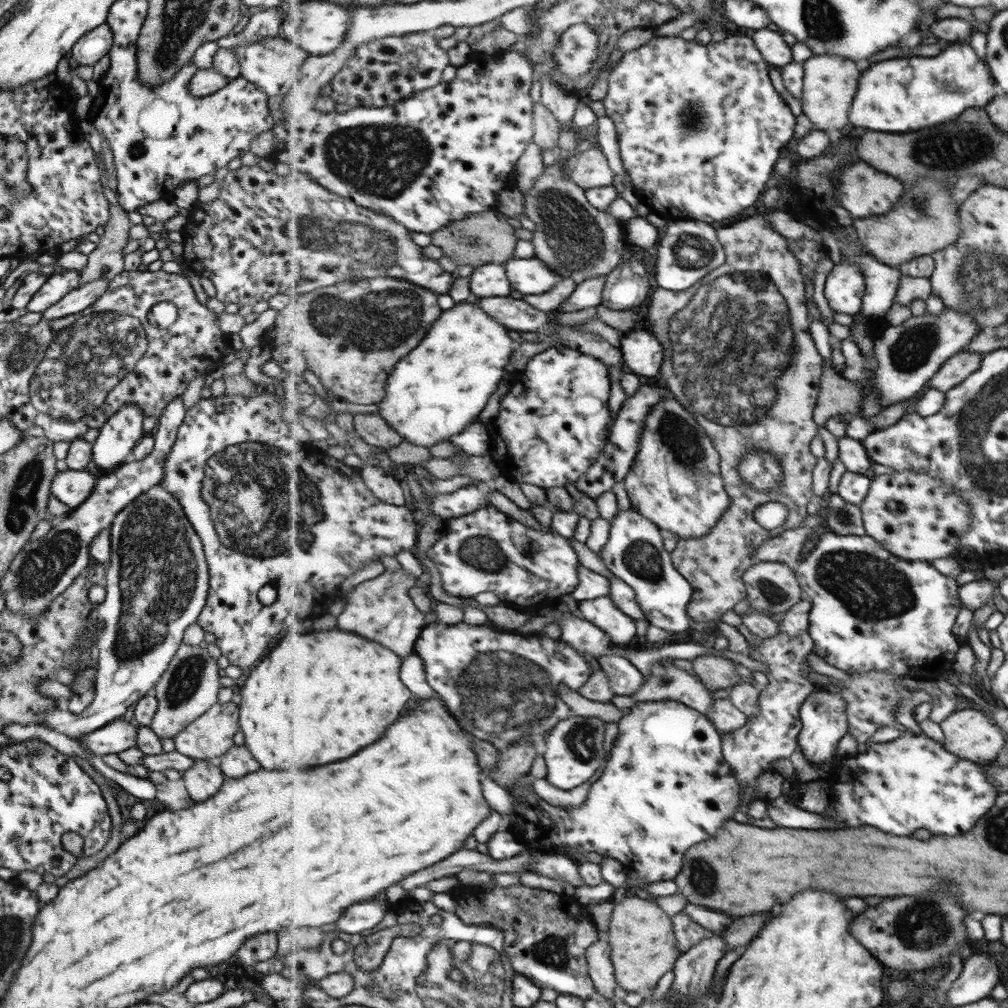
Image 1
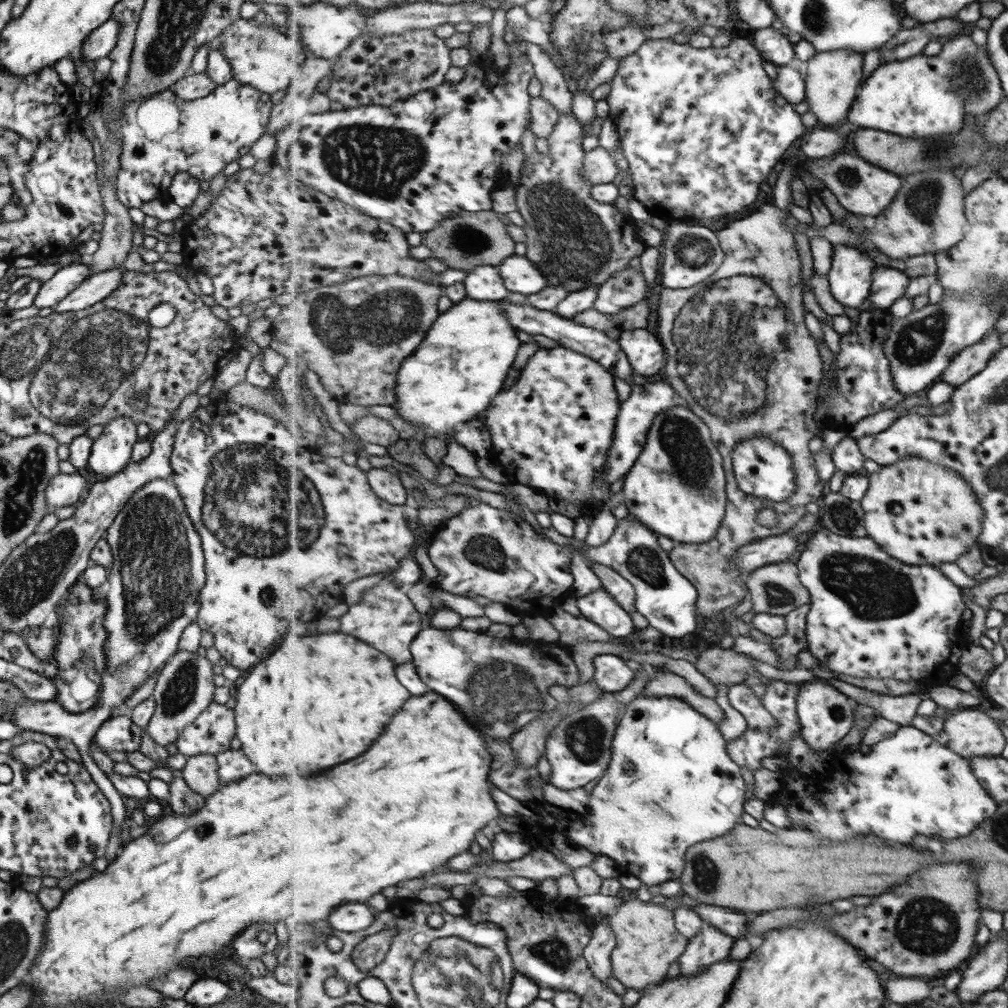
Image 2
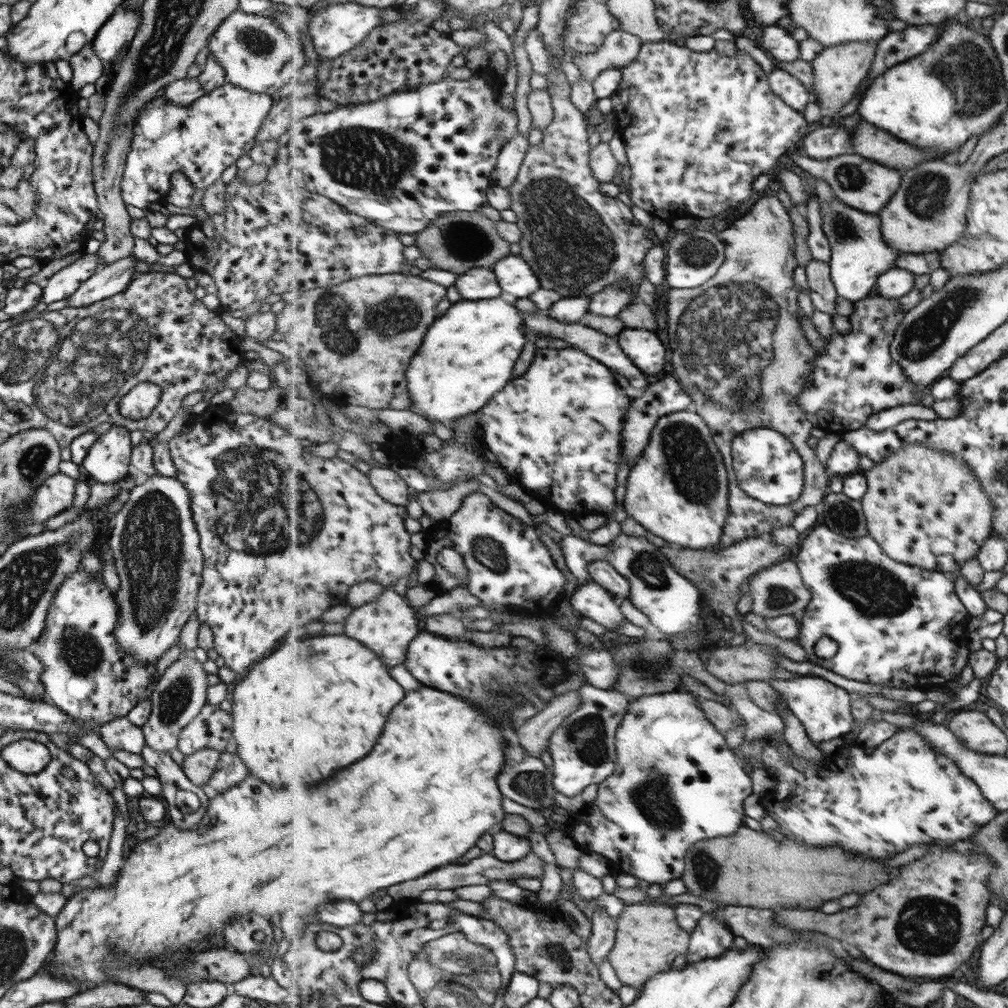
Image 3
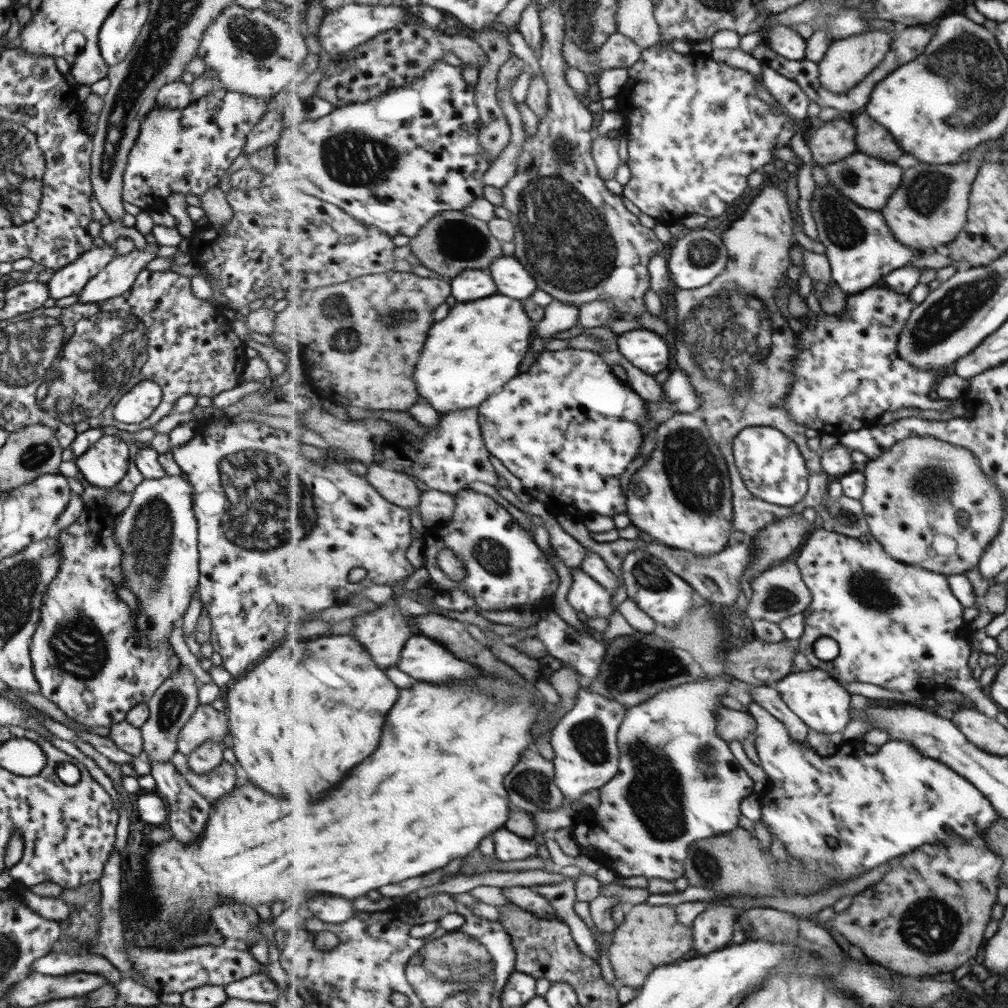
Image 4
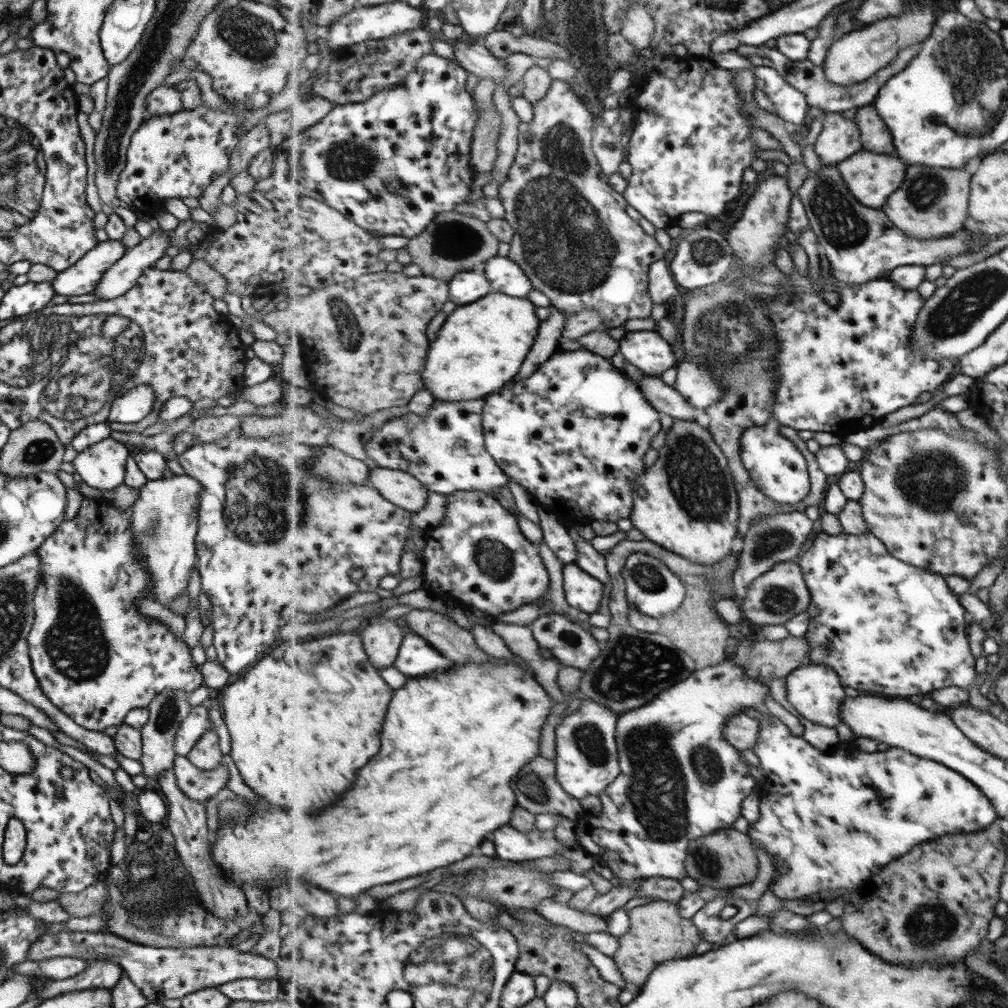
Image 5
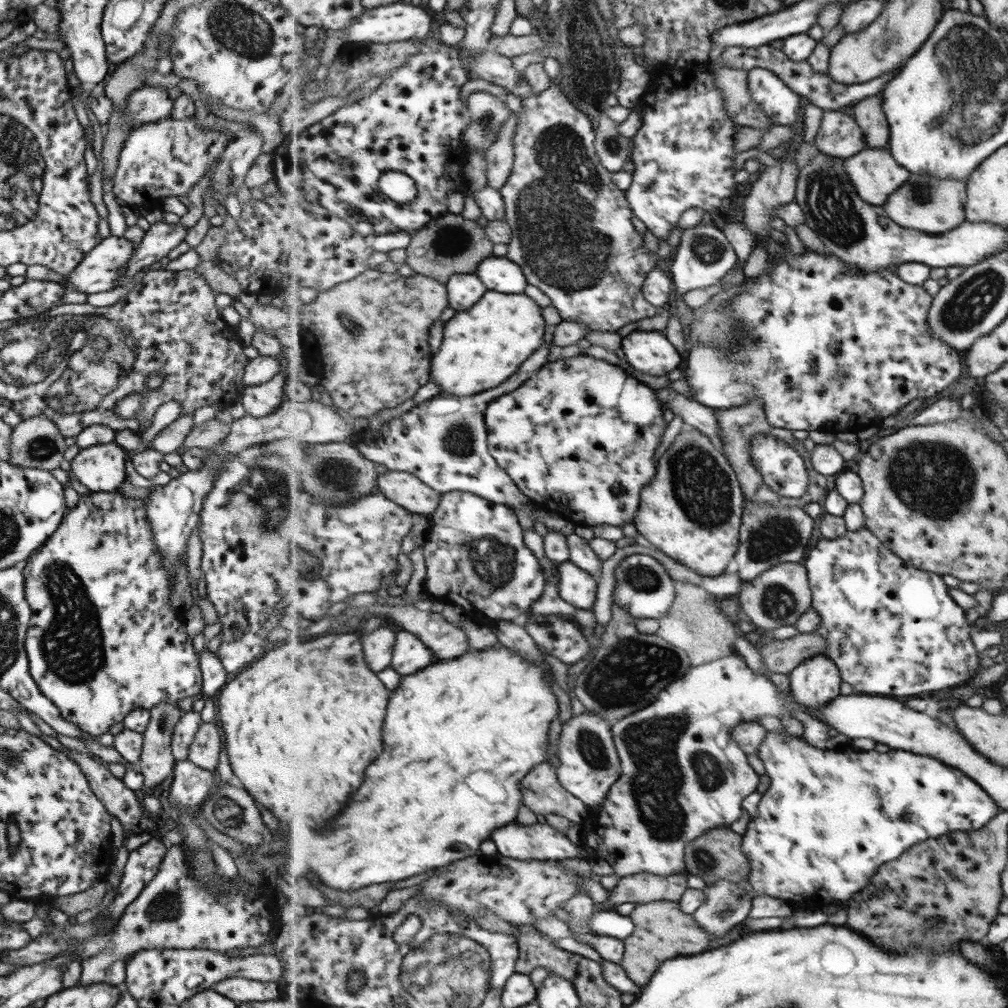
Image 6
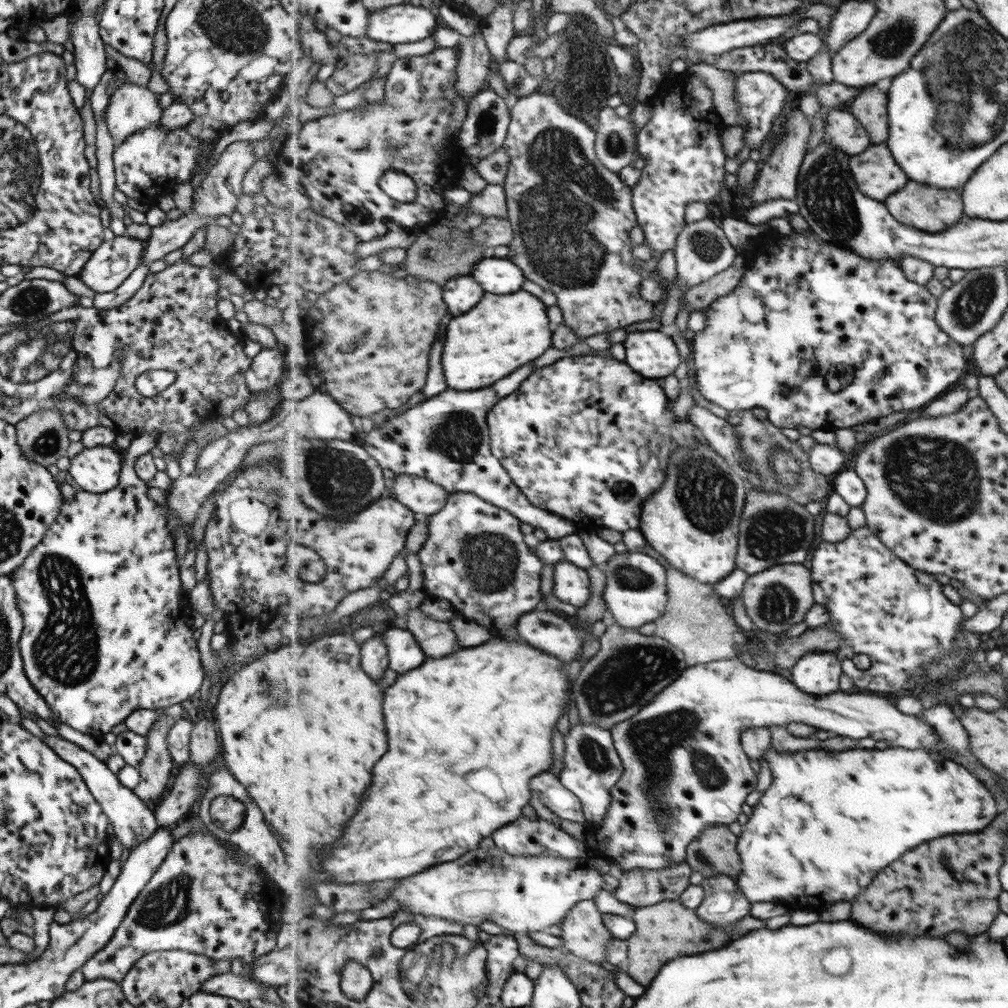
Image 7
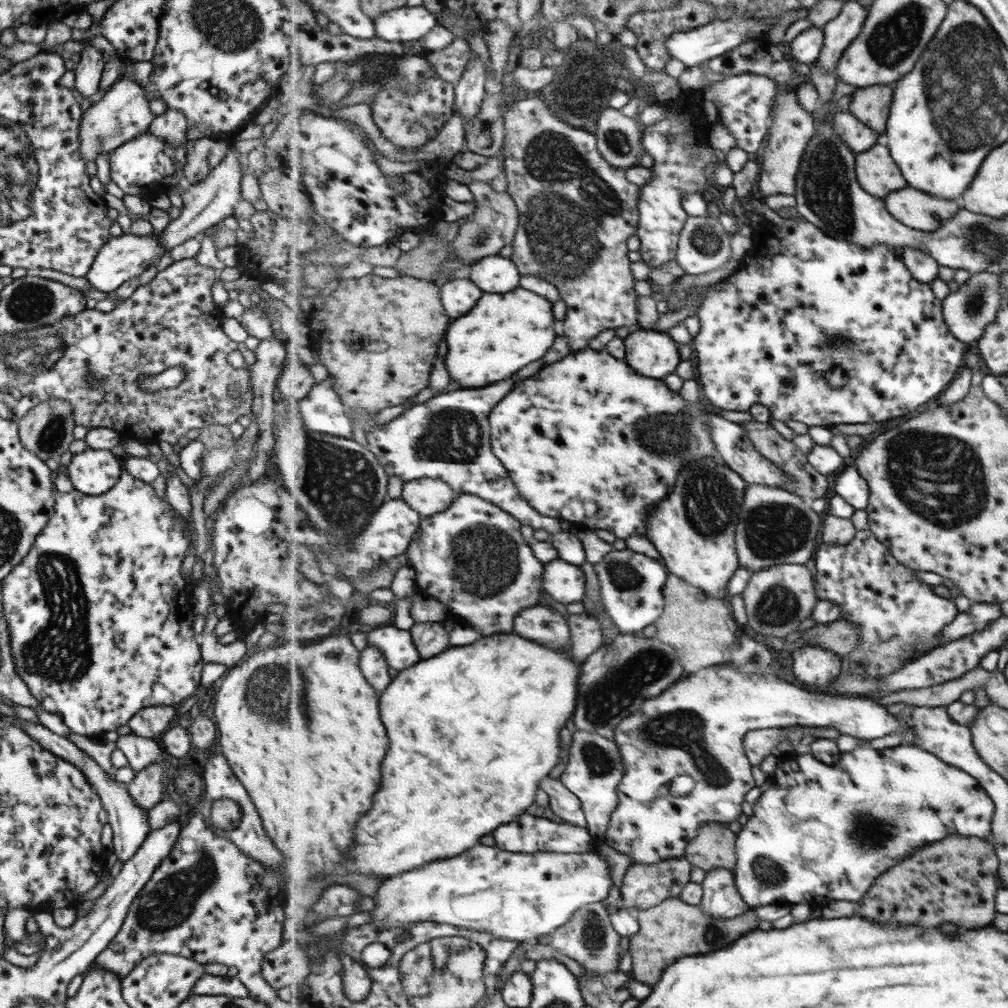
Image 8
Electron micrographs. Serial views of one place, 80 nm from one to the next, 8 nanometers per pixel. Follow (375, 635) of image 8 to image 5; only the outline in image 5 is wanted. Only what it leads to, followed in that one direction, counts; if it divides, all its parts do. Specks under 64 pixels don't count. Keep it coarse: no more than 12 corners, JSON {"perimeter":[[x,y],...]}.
{"perimeter":[[407,632],[393,666],[424,677],[453,668],[432,643]]}

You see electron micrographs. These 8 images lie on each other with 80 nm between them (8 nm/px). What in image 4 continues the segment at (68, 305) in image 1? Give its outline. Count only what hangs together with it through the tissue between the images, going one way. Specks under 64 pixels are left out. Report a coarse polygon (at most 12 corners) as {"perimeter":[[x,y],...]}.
{"perimeter":[[157,244],[116,256],[77,295],[79,304],[123,295]]}

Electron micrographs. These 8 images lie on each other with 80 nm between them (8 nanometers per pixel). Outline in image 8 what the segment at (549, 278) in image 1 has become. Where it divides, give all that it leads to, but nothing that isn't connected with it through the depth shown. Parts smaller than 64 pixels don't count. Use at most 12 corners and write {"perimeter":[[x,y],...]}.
{"perimeter":[[496,255],[467,275],[484,292],[505,294],[523,274],[511,258]]}

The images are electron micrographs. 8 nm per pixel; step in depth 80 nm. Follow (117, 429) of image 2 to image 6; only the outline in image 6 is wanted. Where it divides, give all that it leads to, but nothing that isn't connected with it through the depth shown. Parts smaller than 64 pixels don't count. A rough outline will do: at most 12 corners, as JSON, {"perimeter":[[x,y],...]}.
{"perimeter":[[113,442],[79,449],[69,474],[91,493],[125,480],[125,450]]}

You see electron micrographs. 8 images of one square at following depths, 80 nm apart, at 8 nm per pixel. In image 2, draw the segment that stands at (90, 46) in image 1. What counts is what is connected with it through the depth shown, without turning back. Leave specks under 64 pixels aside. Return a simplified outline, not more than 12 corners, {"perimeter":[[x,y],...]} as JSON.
{"perimeter":[[110,17],[82,41],[82,60],[109,56],[117,22]]}

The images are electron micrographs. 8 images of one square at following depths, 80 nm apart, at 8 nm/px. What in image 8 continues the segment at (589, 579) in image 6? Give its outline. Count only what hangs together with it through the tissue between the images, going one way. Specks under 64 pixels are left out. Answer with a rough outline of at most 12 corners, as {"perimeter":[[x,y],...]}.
{"perimeter":[[561,558],[544,566],[543,589],[570,605],[585,598],[585,572]]}

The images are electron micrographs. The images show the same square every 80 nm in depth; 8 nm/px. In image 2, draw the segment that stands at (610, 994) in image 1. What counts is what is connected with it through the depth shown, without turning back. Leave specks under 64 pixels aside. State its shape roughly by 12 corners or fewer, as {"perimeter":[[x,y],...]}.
{"perimeter":[[609,919],[596,924],[584,957],[605,983],[618,943]]}

